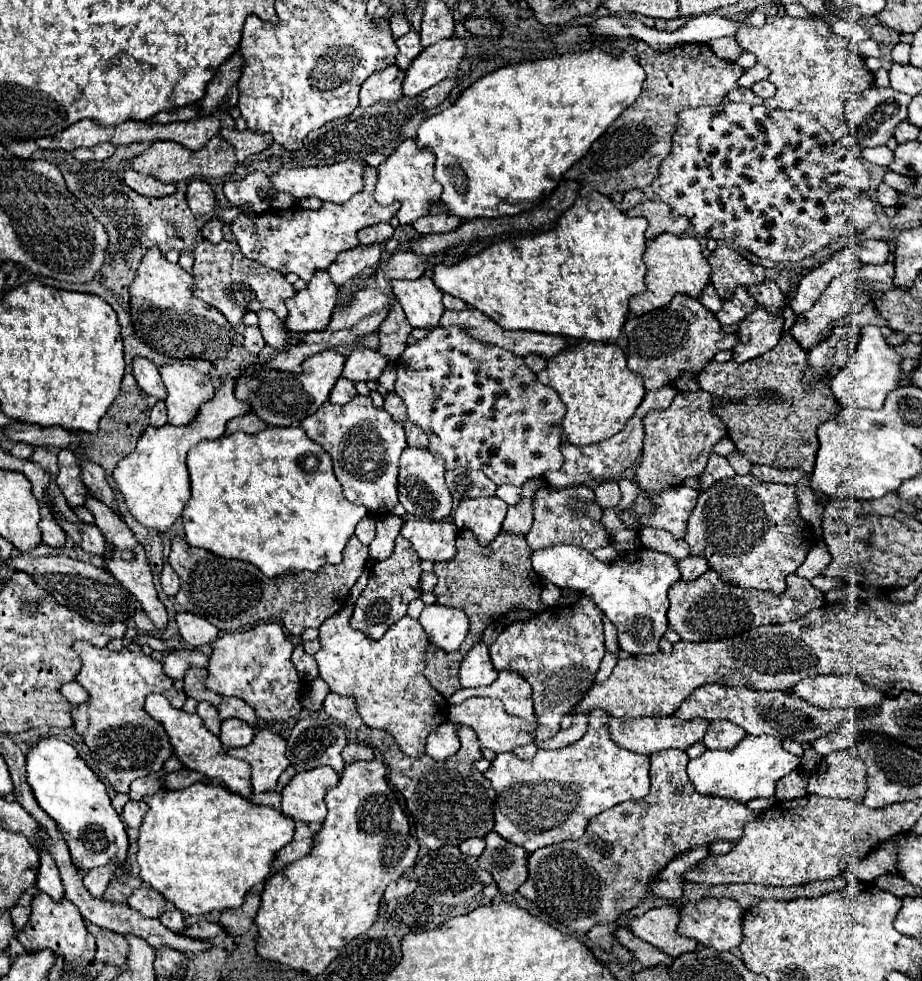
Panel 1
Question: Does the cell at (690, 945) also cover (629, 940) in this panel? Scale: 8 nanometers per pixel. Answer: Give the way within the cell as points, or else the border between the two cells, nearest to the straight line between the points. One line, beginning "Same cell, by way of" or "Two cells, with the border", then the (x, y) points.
Two cells, with the border (629, 929), (638, 938), (644, 940), (644, 942), (652, 944), (652, 946), (664, 951), (664, 954), (668, 954), (668, 956), (675, 959)

